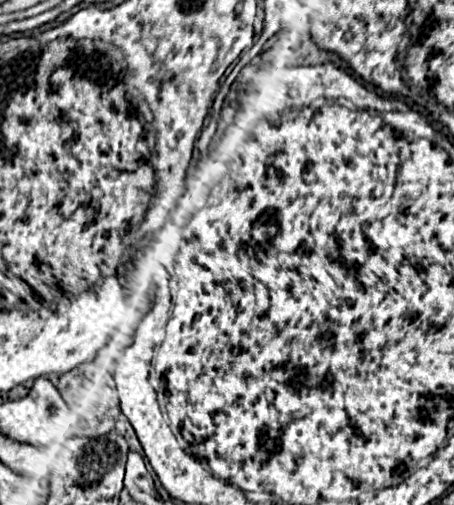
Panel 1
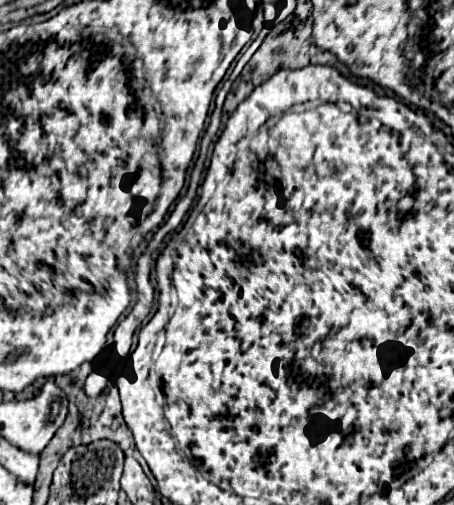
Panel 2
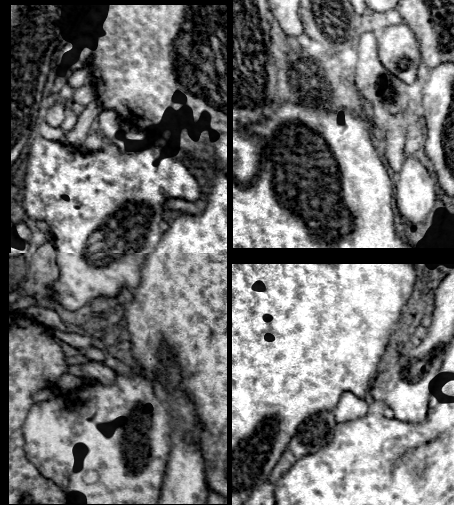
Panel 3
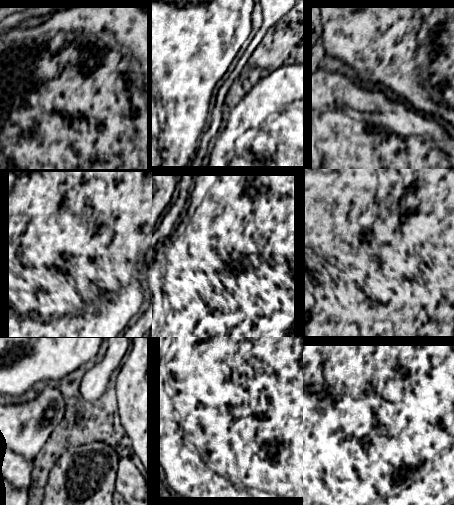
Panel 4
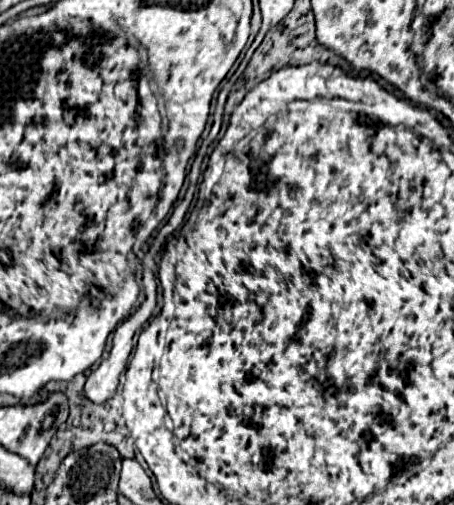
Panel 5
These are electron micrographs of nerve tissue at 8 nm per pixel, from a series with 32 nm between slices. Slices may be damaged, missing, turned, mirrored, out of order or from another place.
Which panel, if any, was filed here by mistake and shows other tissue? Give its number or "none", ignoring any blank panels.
3

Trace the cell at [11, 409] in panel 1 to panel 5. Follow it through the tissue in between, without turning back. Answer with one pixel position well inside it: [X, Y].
[26, 430]

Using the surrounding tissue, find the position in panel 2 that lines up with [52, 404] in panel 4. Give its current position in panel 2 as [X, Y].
[56, 404]

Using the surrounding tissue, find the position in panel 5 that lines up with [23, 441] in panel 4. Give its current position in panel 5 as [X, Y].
[27, 441]

